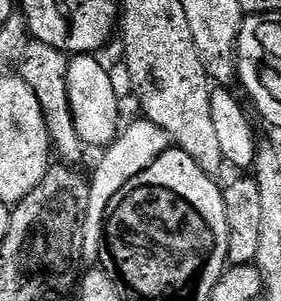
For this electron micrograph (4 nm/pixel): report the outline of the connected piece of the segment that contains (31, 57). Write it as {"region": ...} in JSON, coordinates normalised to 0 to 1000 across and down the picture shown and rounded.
{"region":[[[110,133],[71,193],[71,249],[128,302],[128,329],[142,329],[142,355],[157,369],[157,395],[171,409],[178,475],[203,532],[253,555],[288,551],[299,485],[285,449],[270,449],[270,409],[256,395],[256,355],[242,329],[242,223],[238,179],[199,169],[199,156],[171,156],[149,136]]]}

